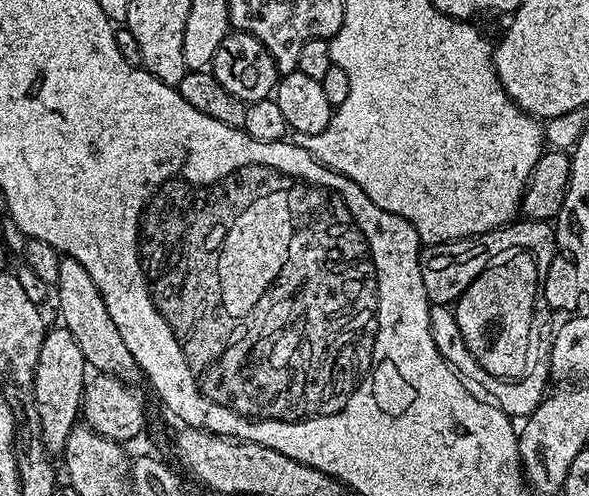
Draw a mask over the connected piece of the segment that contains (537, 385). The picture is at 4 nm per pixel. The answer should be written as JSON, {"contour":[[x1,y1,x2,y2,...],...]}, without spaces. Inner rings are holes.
{"contour":[[432,305,432,310,430,311,430,335,434,339,434,347,438,347,438,355,442,355,442,359,446,359,448,366,456,370,465,382,475,386,481,394,491,398,497,407,503,413,507,413,509,417,527,419,540,406,540,402,544,400,546,388,544,389,542,378,528,377,529,375,521,376,519,379,495,377,486,371,486,367,478,364,474,359,474,355,470,355,470,351,466,347,466,343,462,339,462,331,458,327,458,319,449,306]]}

